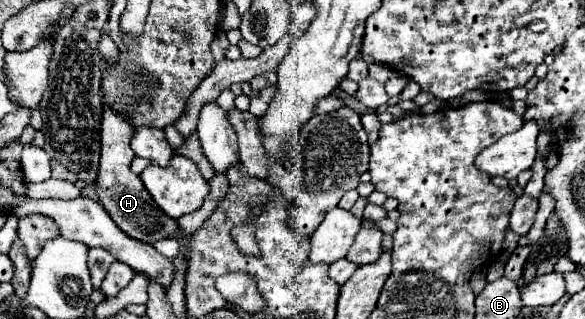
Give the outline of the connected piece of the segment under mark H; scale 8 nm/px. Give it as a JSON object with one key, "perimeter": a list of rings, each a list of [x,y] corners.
{"perimeter":[[[104,105],[102,115],[102,129],[100,129],[100,143],[102,143],[102,155],[100,155],[100,169],[96,177],[96,193],[100,205],[106,209],[106,213],[112,217],[112,221],[132,239],[138,239],[142,243],[154,245],[160,239],[174,239],[178,233],[178,223],[164,215],[160,207],[154,203],[146,187],[142,185],[140,177],[130,171],[130,163],[134,159],[134,151],[130,147],[134,135],[134,127],[122,119],[110,105]]]}

